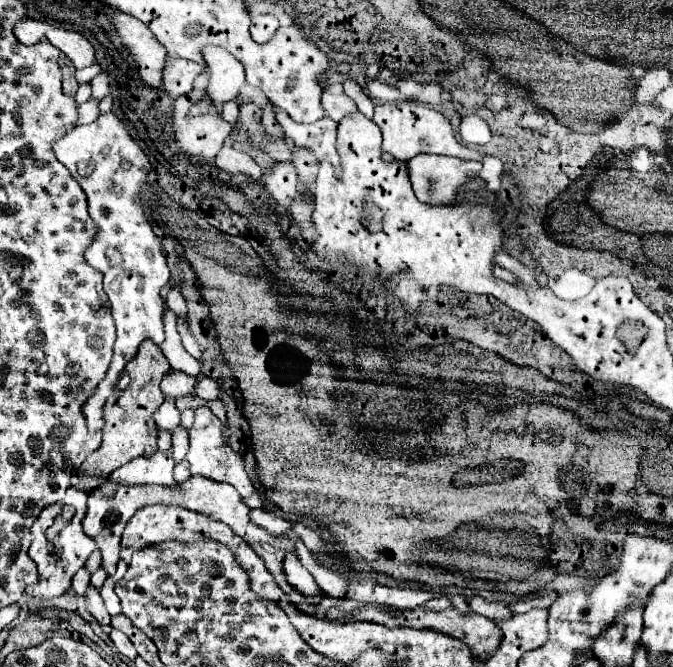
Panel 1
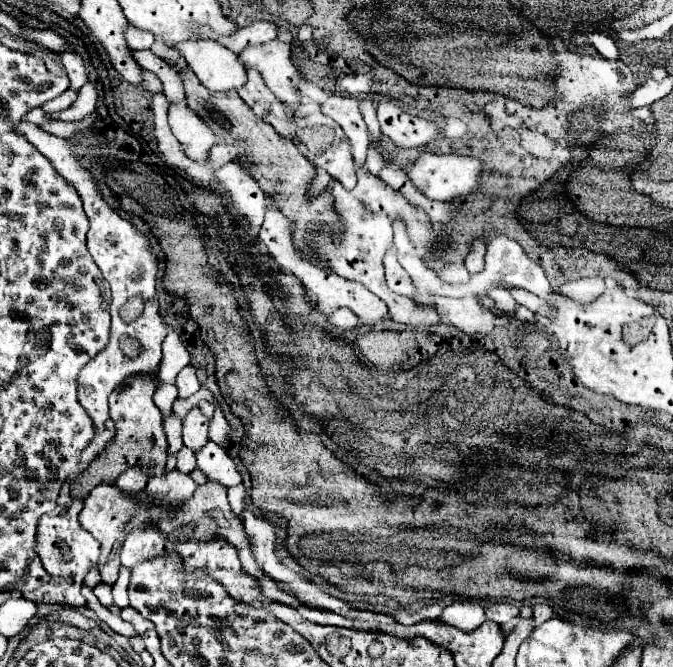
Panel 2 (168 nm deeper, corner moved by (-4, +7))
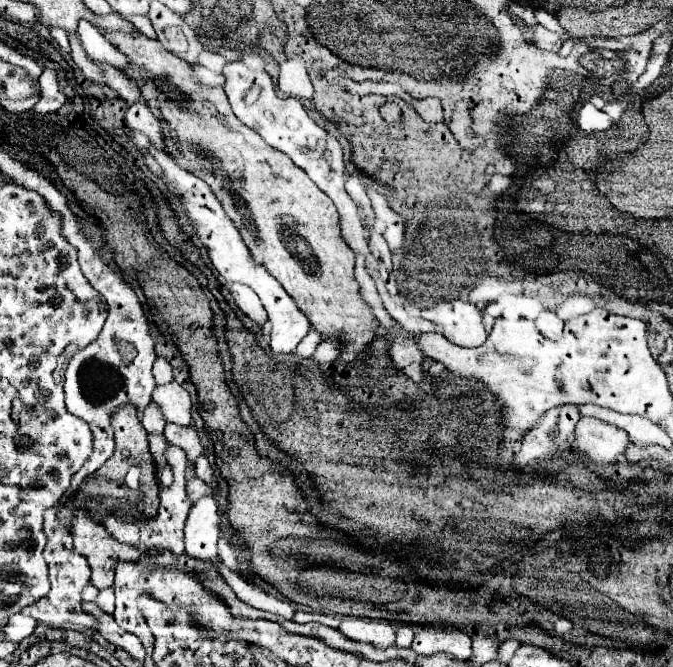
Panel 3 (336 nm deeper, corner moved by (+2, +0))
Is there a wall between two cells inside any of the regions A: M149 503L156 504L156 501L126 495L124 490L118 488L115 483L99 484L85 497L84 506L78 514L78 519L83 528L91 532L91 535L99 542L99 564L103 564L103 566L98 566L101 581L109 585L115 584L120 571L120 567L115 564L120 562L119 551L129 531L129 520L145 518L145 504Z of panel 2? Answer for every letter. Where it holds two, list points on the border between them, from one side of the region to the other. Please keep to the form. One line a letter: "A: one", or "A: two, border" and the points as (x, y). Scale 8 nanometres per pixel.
A: one

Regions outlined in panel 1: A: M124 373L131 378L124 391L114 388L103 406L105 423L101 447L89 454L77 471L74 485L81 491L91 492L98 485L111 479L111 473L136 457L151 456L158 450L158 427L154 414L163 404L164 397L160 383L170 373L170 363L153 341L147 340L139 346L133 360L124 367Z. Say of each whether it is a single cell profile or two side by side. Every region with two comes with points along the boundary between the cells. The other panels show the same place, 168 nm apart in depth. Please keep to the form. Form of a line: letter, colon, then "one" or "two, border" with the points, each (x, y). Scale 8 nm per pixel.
A: one

